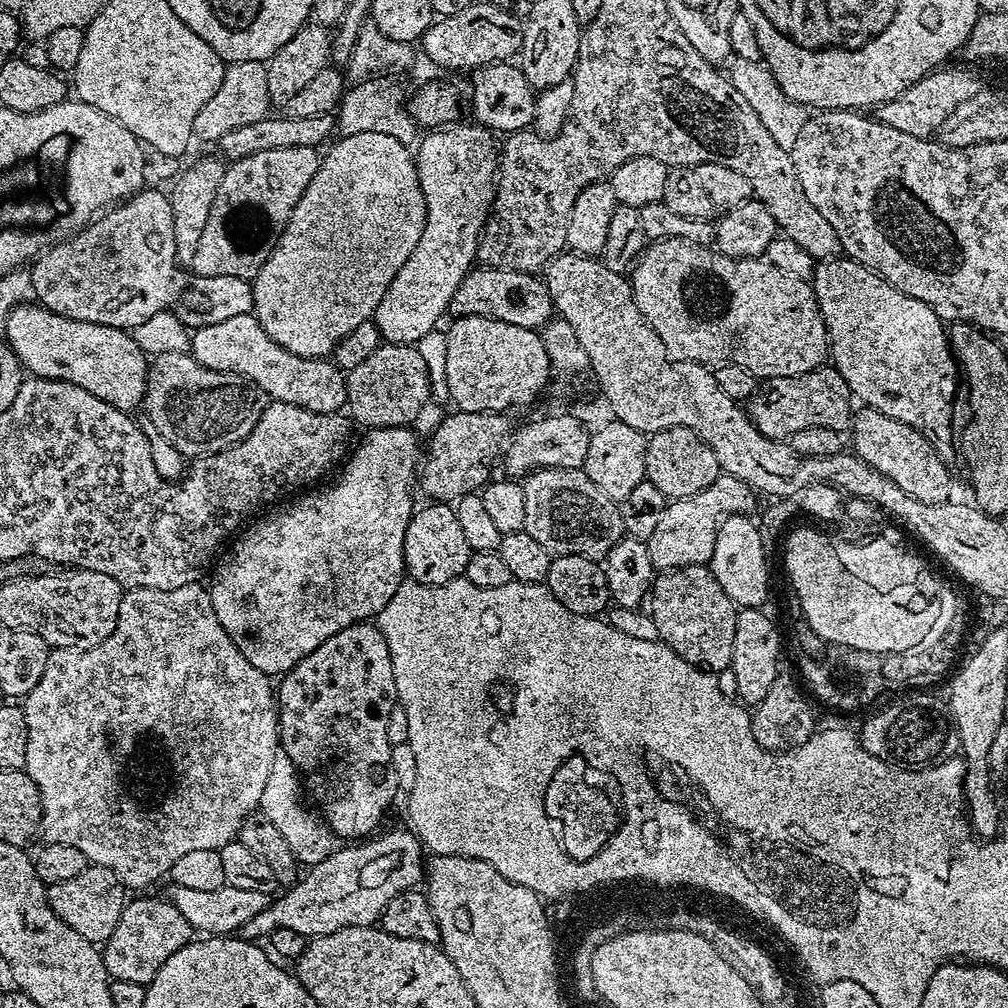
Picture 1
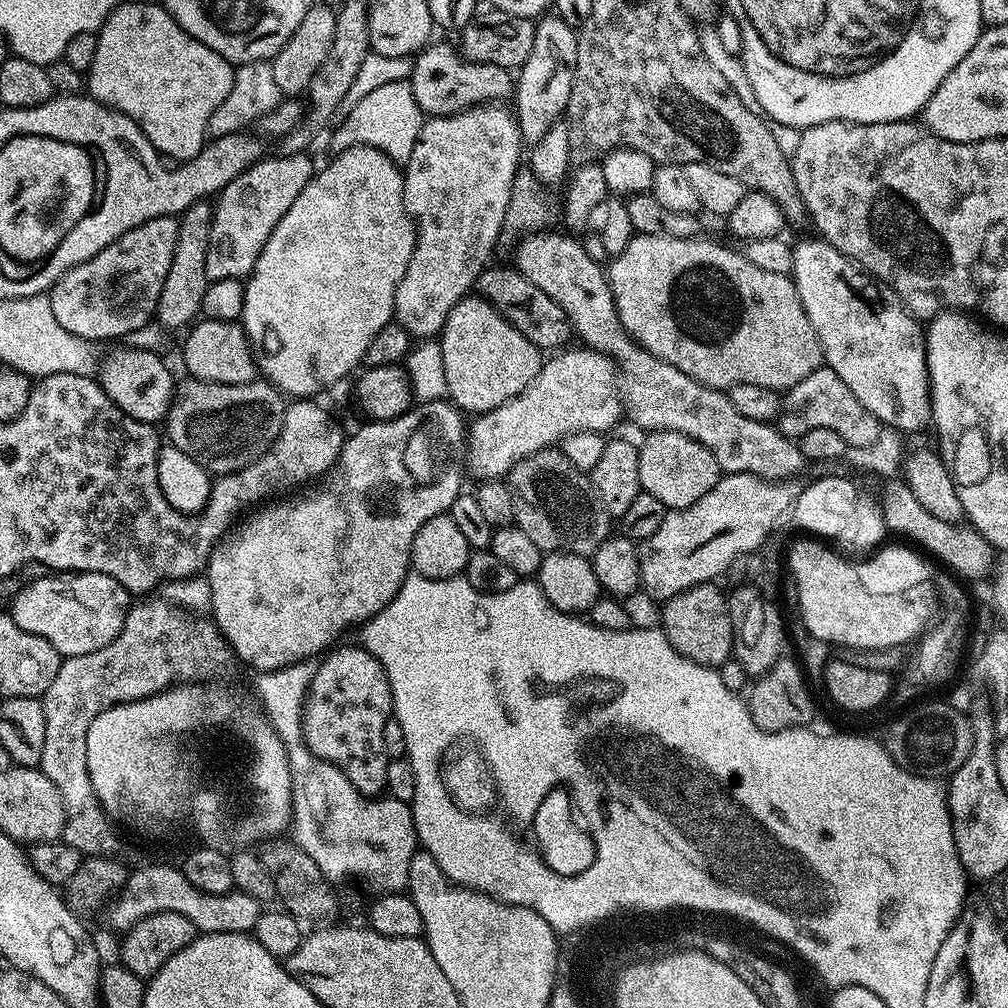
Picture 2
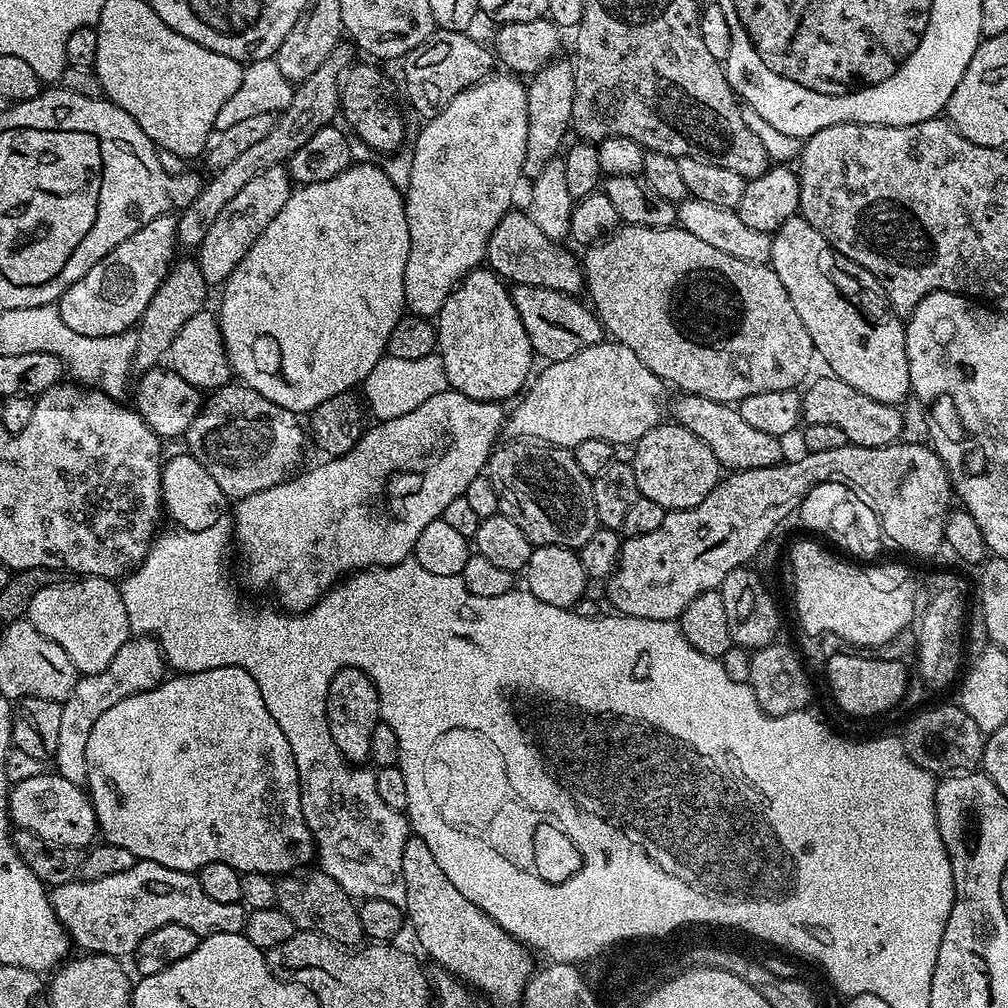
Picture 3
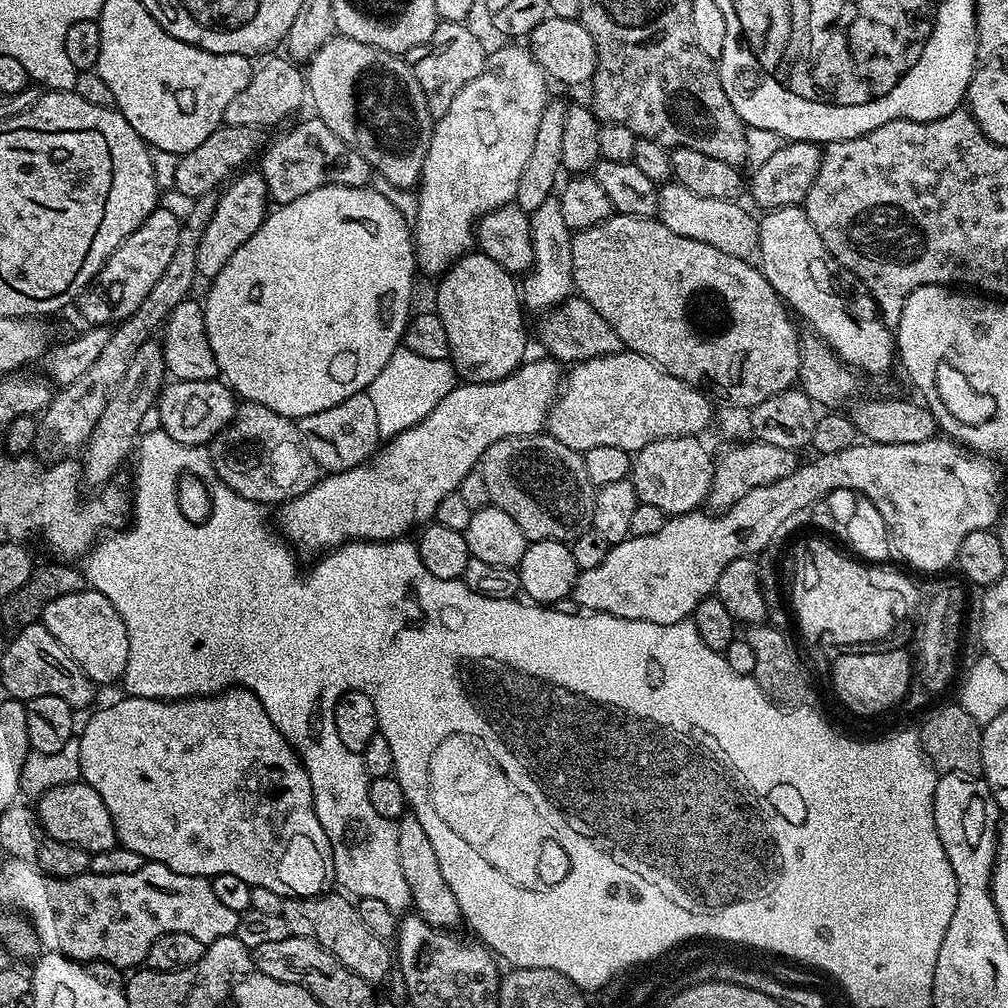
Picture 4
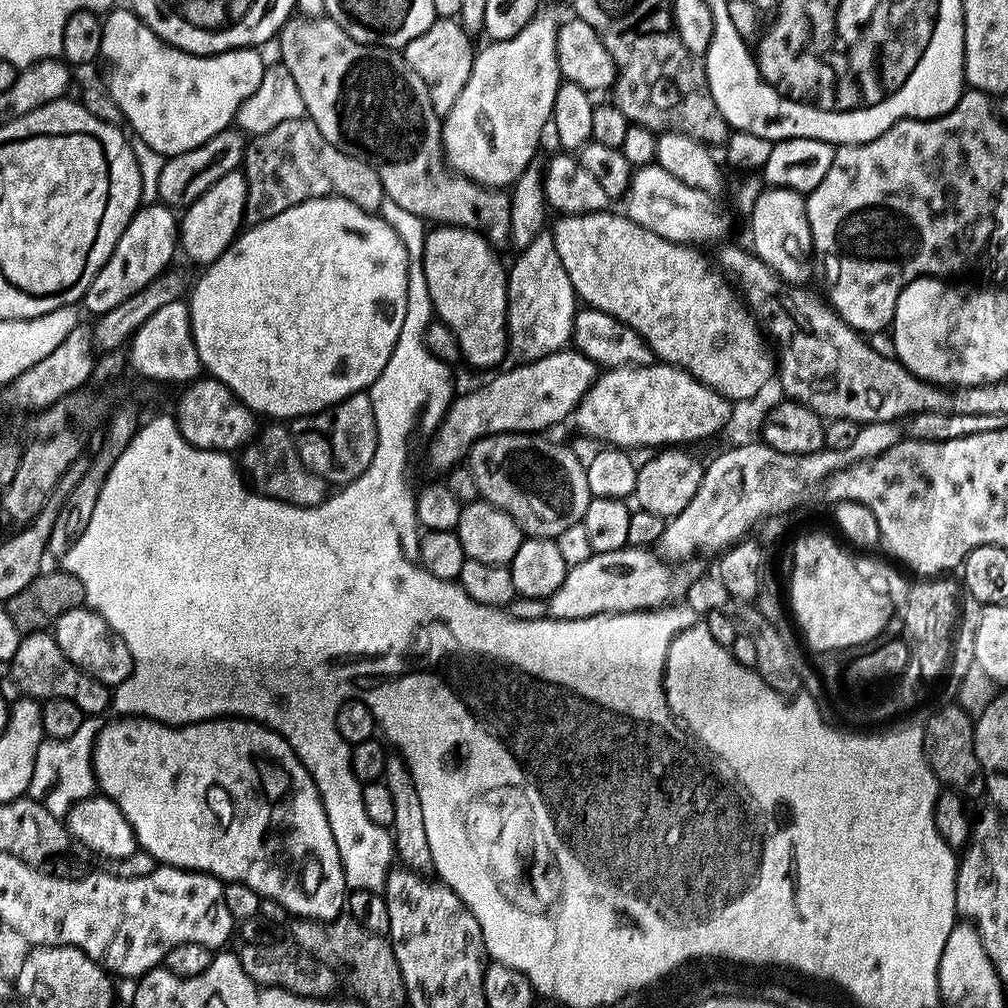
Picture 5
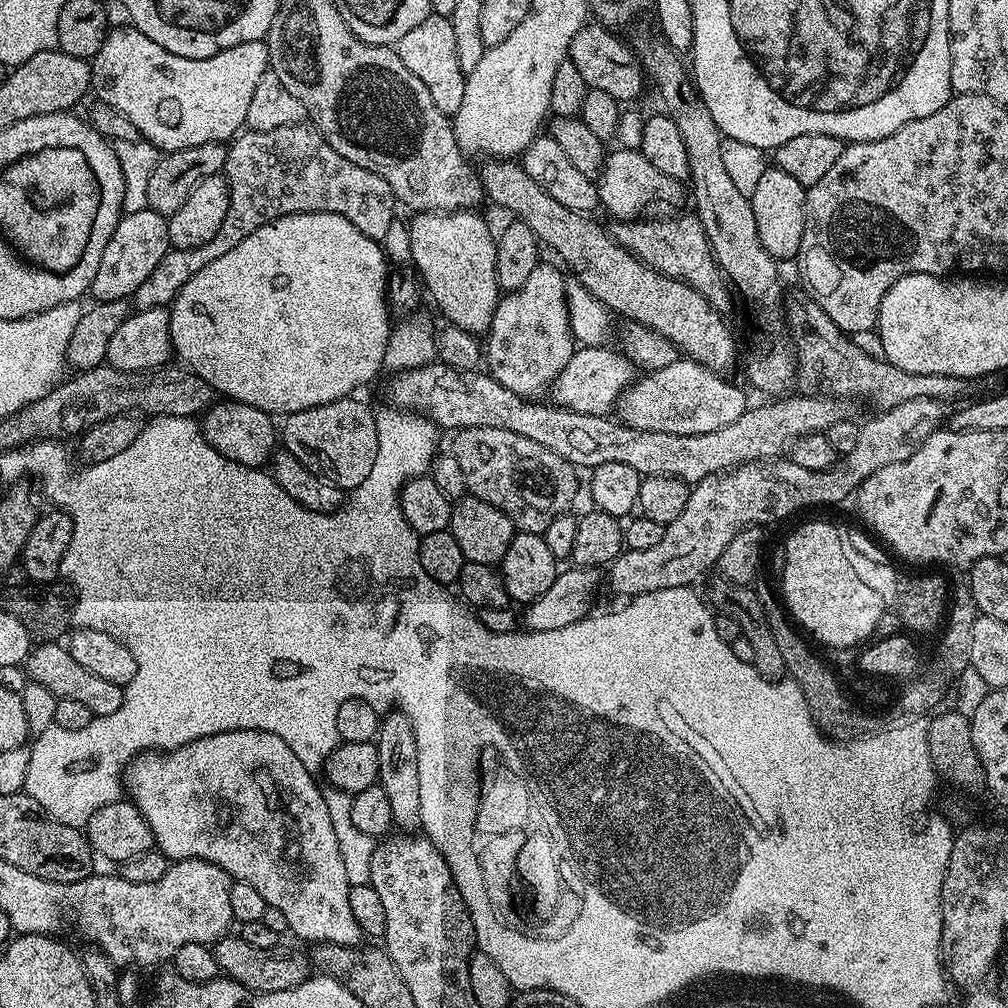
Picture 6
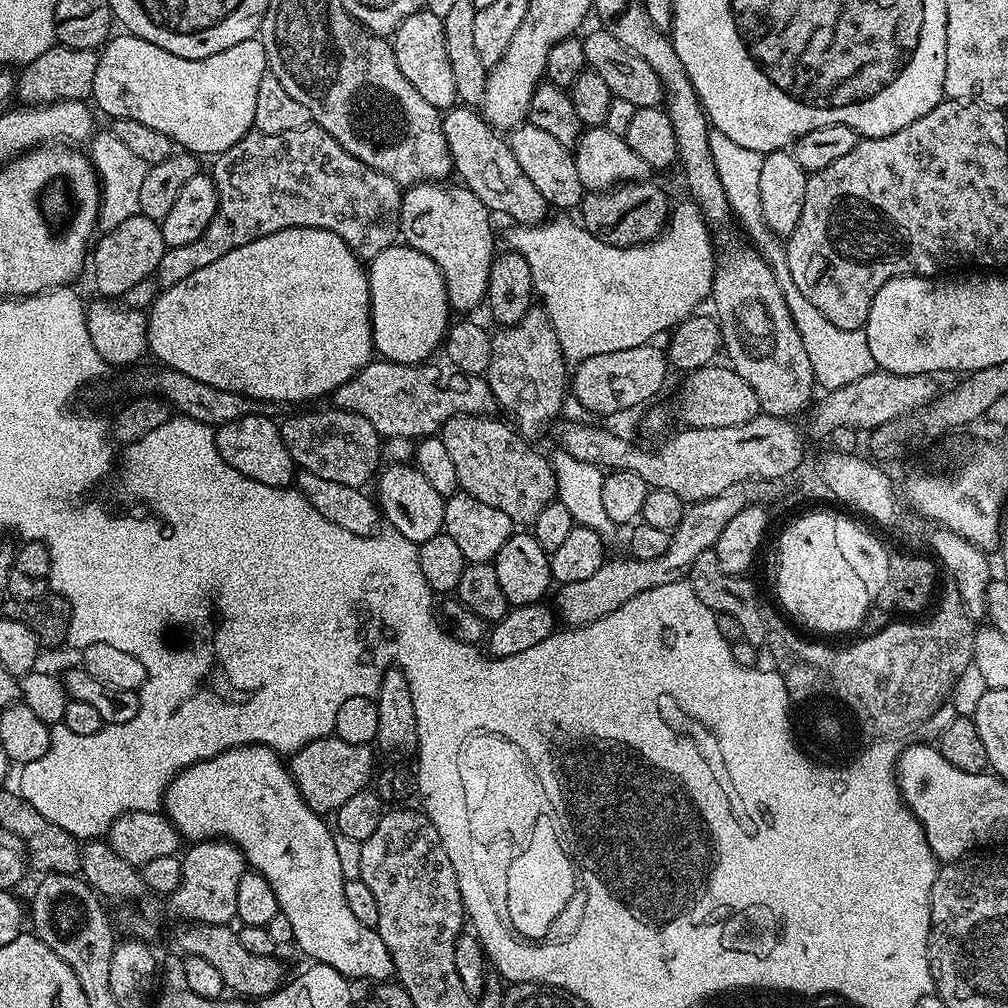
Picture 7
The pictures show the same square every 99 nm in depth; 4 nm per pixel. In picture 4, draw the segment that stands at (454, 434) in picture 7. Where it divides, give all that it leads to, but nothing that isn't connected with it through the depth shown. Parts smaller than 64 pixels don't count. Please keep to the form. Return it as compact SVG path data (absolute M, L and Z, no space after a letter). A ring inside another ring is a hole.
M547 434L534 436L511 436L494 442L480 456L478 471L486 478L486 490L490 490L490 501L495 507L506 510L518 526L522 526L529 541L562 540L571 542L582 535L592 523L594 485L588 480L586 466L581 453L562 446Z

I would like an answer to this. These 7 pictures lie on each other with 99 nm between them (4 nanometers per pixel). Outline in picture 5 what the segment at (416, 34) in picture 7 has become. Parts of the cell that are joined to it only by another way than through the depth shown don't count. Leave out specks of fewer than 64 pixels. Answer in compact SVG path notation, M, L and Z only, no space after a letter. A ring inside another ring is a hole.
M438 18L426 30L426 34L418 34L414 42L410 42L402 49L404 61L422 78L426 90L430 94L430 106L440 117L446 117L458 102L458 94L462 94L462 86L470 78L470 70L474 66L476 52L472 48L473 37L460 25L456 18Z

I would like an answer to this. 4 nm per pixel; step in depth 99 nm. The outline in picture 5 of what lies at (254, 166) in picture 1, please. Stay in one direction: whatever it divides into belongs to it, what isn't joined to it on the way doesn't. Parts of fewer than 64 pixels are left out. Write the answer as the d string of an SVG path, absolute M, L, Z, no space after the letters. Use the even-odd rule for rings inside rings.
M237 170L218 178L206 194L183 209L178 220L178 248L188 260L199 266L213 264L236 241L244 224L248 187L243 171Z

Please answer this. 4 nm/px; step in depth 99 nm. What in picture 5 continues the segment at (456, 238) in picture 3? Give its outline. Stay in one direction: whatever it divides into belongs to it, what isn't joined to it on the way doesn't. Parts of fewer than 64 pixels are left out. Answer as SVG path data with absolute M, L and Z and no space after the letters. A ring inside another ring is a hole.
M541 11L522 30L518 30L514 38L493 40L476 52L470 78L466 86L462 86L462 94L458 94L458 102L454 102L450 114L442 120L444 159L452 171L470 178L476 184L485 184L487 188L503 189L515 184L527 168L533 167L535 160L532 159L540 148L540 135L544 127L549 127L554 94L558 94L558 86L562 82L556 53L561 23L561 17Z

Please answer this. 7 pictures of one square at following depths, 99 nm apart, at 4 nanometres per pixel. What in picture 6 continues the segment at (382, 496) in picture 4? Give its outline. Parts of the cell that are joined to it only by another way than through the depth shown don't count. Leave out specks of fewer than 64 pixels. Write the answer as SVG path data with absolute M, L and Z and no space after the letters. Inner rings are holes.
M605 345L580 346L572 353L570 362L566 362L566 366L562 366L562 374L558 374L558 378L552 380L550 389L551 403L558 408L566 410L574 410L578 414L594 414L595 416L605 416L617 405L621 394L635 383L636 367L632 364L624 354L617 349L610 350L611 347Z

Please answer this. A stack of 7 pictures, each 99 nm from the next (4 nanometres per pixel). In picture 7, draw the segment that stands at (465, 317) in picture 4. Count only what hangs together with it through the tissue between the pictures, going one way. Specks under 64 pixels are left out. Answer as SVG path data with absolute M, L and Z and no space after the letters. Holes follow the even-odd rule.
M429 182L427 184L413 184L407 189L400 197L400 236L402 237L403 243L407 244L408 247L418 250L422 254L426 254L426 258L430 258L434 262L434 266L438 266L438 270L442 274L442 278L446 282L446 292L448 294L449 305L453 309L456 308L460 311L460 314L468 314L471 308L476 308L485 303L488 294L488 279L490 278L490 270L492 269L492 261L497 255L498 249L496 249L496 240L492 237L492 224L490 219L490 213L482 201L478 199L469 188L463 186L455 186L456 188L447 188L449 185L444 182Z

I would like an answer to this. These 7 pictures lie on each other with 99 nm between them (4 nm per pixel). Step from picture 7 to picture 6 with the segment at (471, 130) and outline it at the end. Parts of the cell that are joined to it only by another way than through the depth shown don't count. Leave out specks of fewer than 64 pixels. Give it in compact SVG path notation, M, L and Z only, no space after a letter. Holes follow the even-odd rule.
M488 158L483 163L478 171L485 197L512 212L508 214L515 219L526 222L545 249L553 248L564 259L563 267L576 275L573 276L575 283L594 294L609 312L617 317L625 316L625 321L646 326L662 334L662 338L670 338L689 360L696 360L721 374L729 371L727 368L736 360L736 340L724 321L727 319L714 311L698 290L684 280L649 268L633 252L613 240L607 227L595 224L591 215L571 212L562 202L550 198L550 194L526 174L523 163L512 158Z

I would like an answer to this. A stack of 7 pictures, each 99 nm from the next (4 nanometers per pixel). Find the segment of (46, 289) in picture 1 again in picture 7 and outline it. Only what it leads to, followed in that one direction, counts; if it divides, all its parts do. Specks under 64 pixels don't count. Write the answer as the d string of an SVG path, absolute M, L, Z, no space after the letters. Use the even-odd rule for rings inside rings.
M136 215L105 231L100 237L90 252L90 272L92 268L96 288L100 291L97 293L101 297L122 298L130 286L149 279L159 269L165 246L157 221Z

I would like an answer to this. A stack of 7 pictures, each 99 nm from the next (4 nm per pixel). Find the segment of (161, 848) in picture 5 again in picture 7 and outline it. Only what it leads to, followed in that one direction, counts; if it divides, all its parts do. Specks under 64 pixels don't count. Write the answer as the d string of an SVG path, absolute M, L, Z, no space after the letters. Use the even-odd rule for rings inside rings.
M243 744L237 748L226 750L222 754L218 754L214 758L206 758L202 762L192 764L189 768L184 768L177 772L176 777L168 783L168 789L164 792L162 801L163 815L167 816L168 821L180 831L181 837L188 842L199 842L201 840L210 840L213 838L223 838L230 844L235 844L244 856L244 863L251 871L260 872L262 878L266 878L266 882L270 882L270 890L274 890L274 898L278 898L278 906L280 911L286 914L286 918L290 922L290 930L295 947L300 947L309 957L309 961L318 964L329 964L334 970L338 970L343 976L347 976L349 981L356 980L372 980L371 982L388 982L393 979L394 969L392 959L390 958L390 950L386 950L386 942L382 942L382 938L374 928L370 926L362 926L362 922L358 922L358 918L354 918L354 913L350 911L350 906L346 902L346 886L344 885L344 875L342 874L342 866L338 862L338 846L333 829L330 827L323 815L315 812L307 802L302 798L302 794L298 790L298 786L292 780L292 773L282 761L281 753L276 752L272 748L267 748L265 744Z

